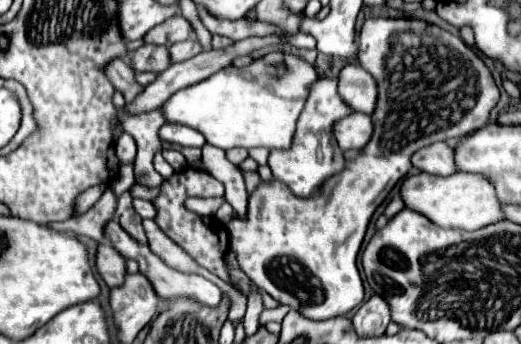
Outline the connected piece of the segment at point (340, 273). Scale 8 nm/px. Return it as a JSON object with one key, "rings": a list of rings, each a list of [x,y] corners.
{"rings":[[[369,17],[359,33],[359,55],[355,61],[377,81],[377,105],[373,119],[371,143],[363,151],[345,151],[347,167],[323,185],[315,199],[299,199],[291,195],[285,183],[261,181],[249,195],[247,219],[235,217],[229,225],[229,245],[237,257],[241,271],[273,299],[297,309],[301,315],[323,321],[339,317],[359,307],[363,301],[363,283],[357,269],[357,253],[363,243],[367,225],[379,207],[379,195],[385,195],[395,183],[411,171],[411,155],[435,141],[461,139],[467,133],[489,123],[491,109],[499,101],[499,87],[487,65],[449,29],[423,19],[385,19]]]}

